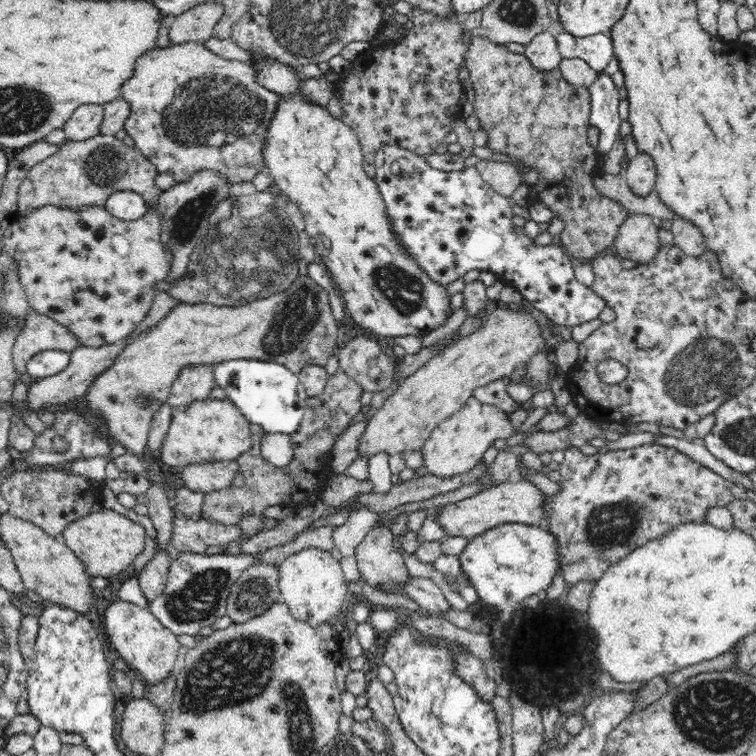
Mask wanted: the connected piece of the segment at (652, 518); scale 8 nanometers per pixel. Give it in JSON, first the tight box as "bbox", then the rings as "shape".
{"bbox":[543,443,734,585],"shape":[[[652,443],[651,445],[637,446],[628,450],[603,450],[595,455],[584,455],[579,448],[570,447],[565,450],[564,460],[559,464],[560,488],[558,492],[552,496],[544,496],[543,510],[546,513],[546,531],[550,531],[554,535],[554,541],[558,543],[558,574],[564,578],[565,582],[575,585],[580,581],[595,582],[602,578],[604,571],[621,561],[627,554],[630,554],[635,548],[644,546],[649,540],[661,537],[675,526],[687,522],[706,521],[706,514],[710,509],[715,507],[728,507],[733,502],[734,496],[730,491],[732,483],[714,473],[714,471],[700,465],[687,454],[680,452],[673,446],[660,446]]]}

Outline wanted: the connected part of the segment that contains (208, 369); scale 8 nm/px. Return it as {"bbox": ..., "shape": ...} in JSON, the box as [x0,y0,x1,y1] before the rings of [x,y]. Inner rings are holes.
{"bbox":[167,363,218,409],"shape":[[[218,363],[185,367],[173,382],[167,403],[175,409],[184,408],[194,400],[204,400],[218,387],[214,370]]]}

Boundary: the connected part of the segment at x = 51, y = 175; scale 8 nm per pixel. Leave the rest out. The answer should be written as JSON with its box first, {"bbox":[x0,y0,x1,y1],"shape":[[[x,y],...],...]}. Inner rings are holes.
{"bbox":[18,135,163,217],"shape":[[[96,135],[83,141],[68,141],[61,143],[60,148],[35,164],[24,177],[18,189],[18,210],[20,217],[32,212],[40,206],[53,204],[60,208],[73,208],[80,206],[105,206],[110,194],[116,191],[132,190],[143,196],[147,204],[156,204],[163,193],[154,185],[154,176],[158,174],[154,163],[150,162],[135,146],[131,147],[114,137],[114,135]]]}

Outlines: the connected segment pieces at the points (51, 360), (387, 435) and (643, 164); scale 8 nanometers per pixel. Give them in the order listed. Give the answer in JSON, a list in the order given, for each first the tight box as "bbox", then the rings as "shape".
[{"bbox":[25,350,70,380],"shape":[[[44,350],[34,354],[26,364],[25,374],[27,380],[36,380],[54,376],[66,369],[70,355],[60,350]]]},{"bbox":[358,305,549,458],"shape":[[[503,305],[492,307],[485,325],[470,335],[453,343],[444,349],[415,374],[400,380],[394,392],[384,404],[366,421],[366,428],[358,442],[358,458],[372,458],[375,454],[384,452],[394,456],[402,452],[421,450],[431,432],[450,415],[456,414],[473,395],[474,390],[501,377],[508,378],[517,370],[529,363],[530,358],[538,350],[549,350],[540,334],[540,326],[535,320],[533,310],[509,310]]]},{"bbox":[622,153,656,197],"shape":[[[639,153],[628,162],[622,176],[634,194],[645,197],[655,189],[656,165],[652,157]]]}]

